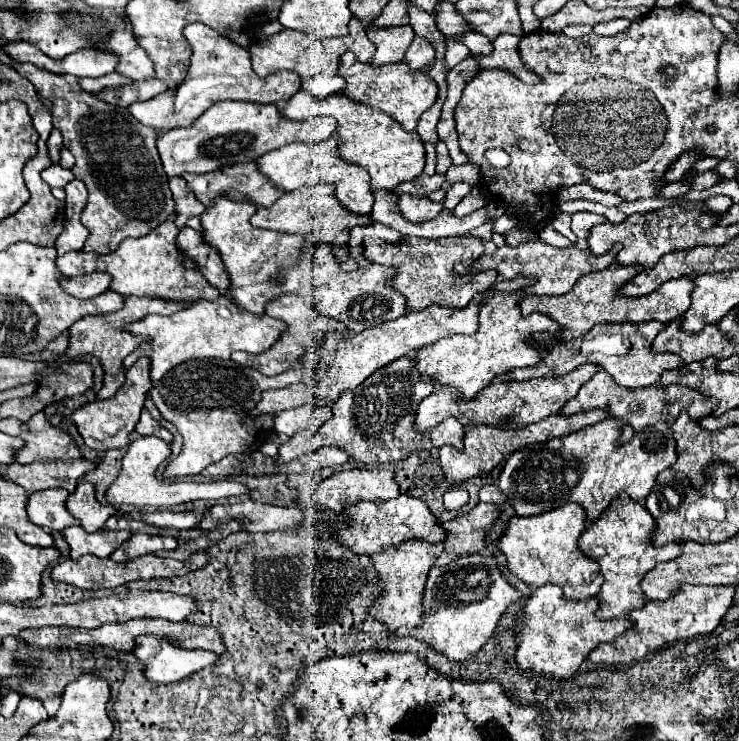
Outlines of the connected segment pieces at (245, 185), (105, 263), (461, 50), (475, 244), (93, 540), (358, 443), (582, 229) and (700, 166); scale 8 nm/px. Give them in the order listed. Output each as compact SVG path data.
M254 160L244 162L244 164L234 164L228 168L218 168L216 172L208 172L208 174L184 174L182 178L188 182L190 190L204 206L210 206L212 198L216 198L218 194L228 194L230 198L248 198L256 206L266 208L266 206L272 206L284 194L266 176L260 176L260 170L256 168Z
M170 216L164 224L160 224L156 230L142 238L128 238L124 240L118 250L112 254L92 254L92 252L68 252L58 256L58 266L66 278L92 274L92 272L108 272L112 274L112 290L122 296L160 296L166 300L216 300L220 296L218 288L212 288L208 280L204 280L204 274L200 268L196 268L194 262L190 262L180 248L176 246L178 226L174 224L174 216Z
M448 36L448 44L446 44L446 66L454 68L460 60L464 60L468 56L468 46L462 44L456 36Z
M472 234L438 238L438 240L404 236L400 244L388 244L380 238L364 240L364 254L370 262L394 266L400 270L392 286L404 294L408 302L408 310L420 310L430 304L440 304L448 308L464 308L476 294L490 290L498 276L494 270L486 270L478 274L458 274L454 270L458 262L464 266L470 266L482 256L482 252L484 252L484 242Z
M70 526L64 530L64 538L70 544L70 556L78 560L84 554L94 554L98 558L110 558L110 554L120 548L134 532L132 530L120 530L120 532L84 532L80 526Z
M412 356L400 358L396 364L388 364L388 368L380 368L380 372L368 376L368 380L364 380L356 392L344 392L332 406L334 416L324 422L316 434L308 436L308 430L304 430L282 444L278 452L278 464L292 462L294 458L310 454L322 446L340 446L350 454L350 458L362 464L400 462L416 450L432 450L446 444L452 444L460 450L464 446L466 428L454 416L446 418L424 434L412 428L420 400L430 396L434 390L434 384L424 384L424 380L416 376L416 360L412 360Z
M576 212L572 214L572 232L580 238L580 240L586 240L588 238L588 232L606 222L604 216L598 216L598 214L590 214L590 212Z
M700 158L692 168L690 168L690 174L700 174L700 172L706 172L706 170L712 170L712 168L716 168L716 164L718 164L718 160L716 158Z

